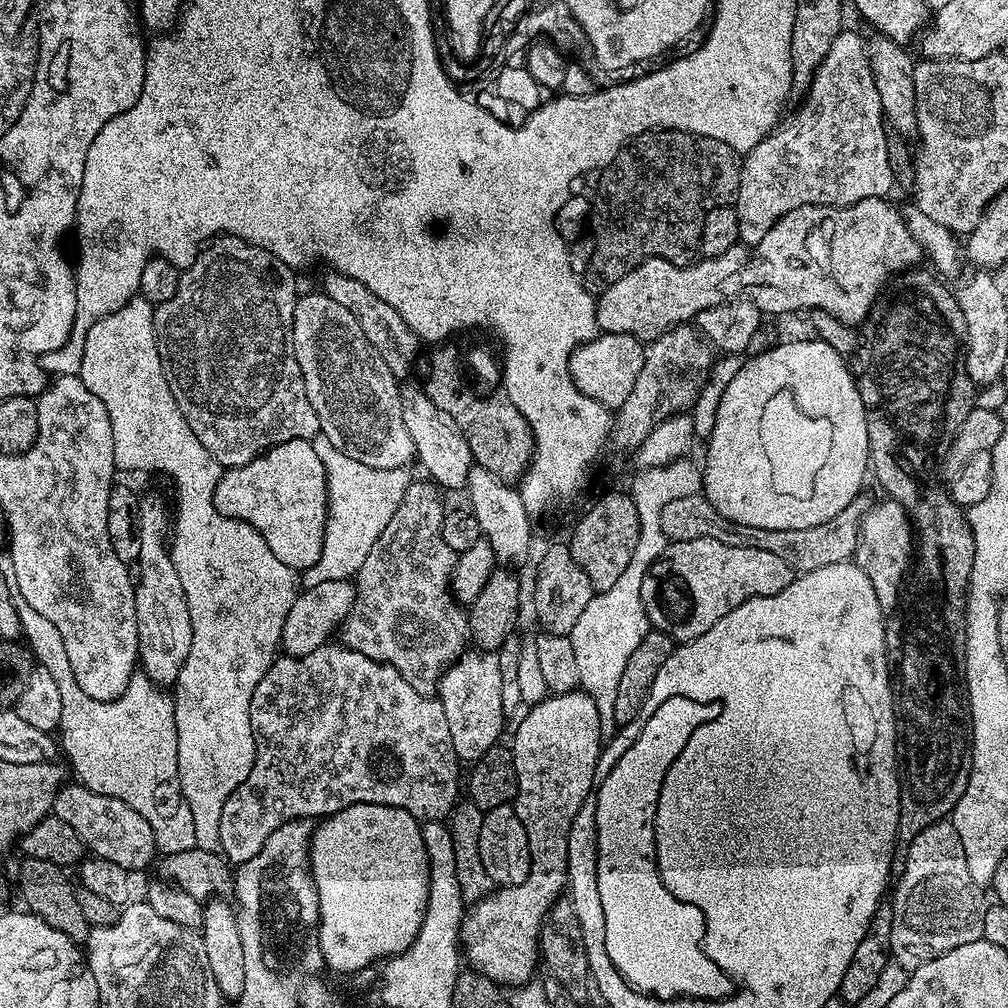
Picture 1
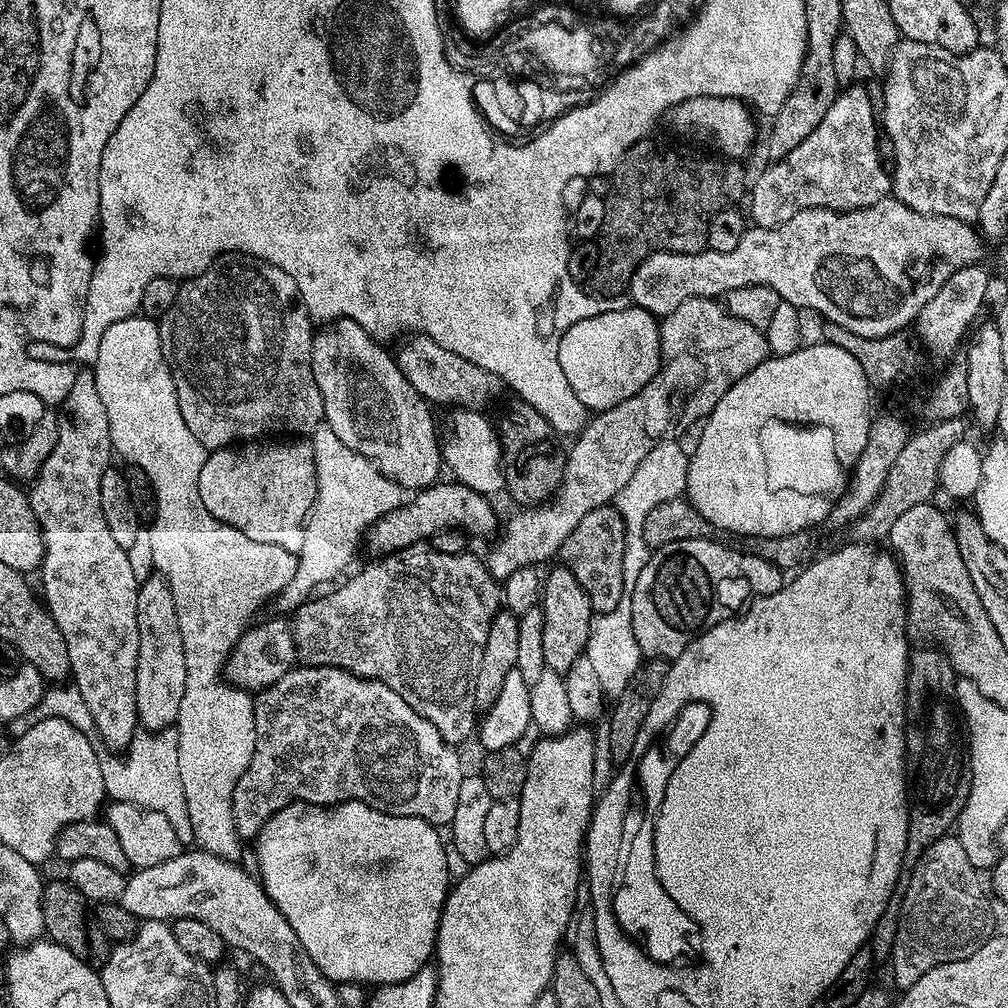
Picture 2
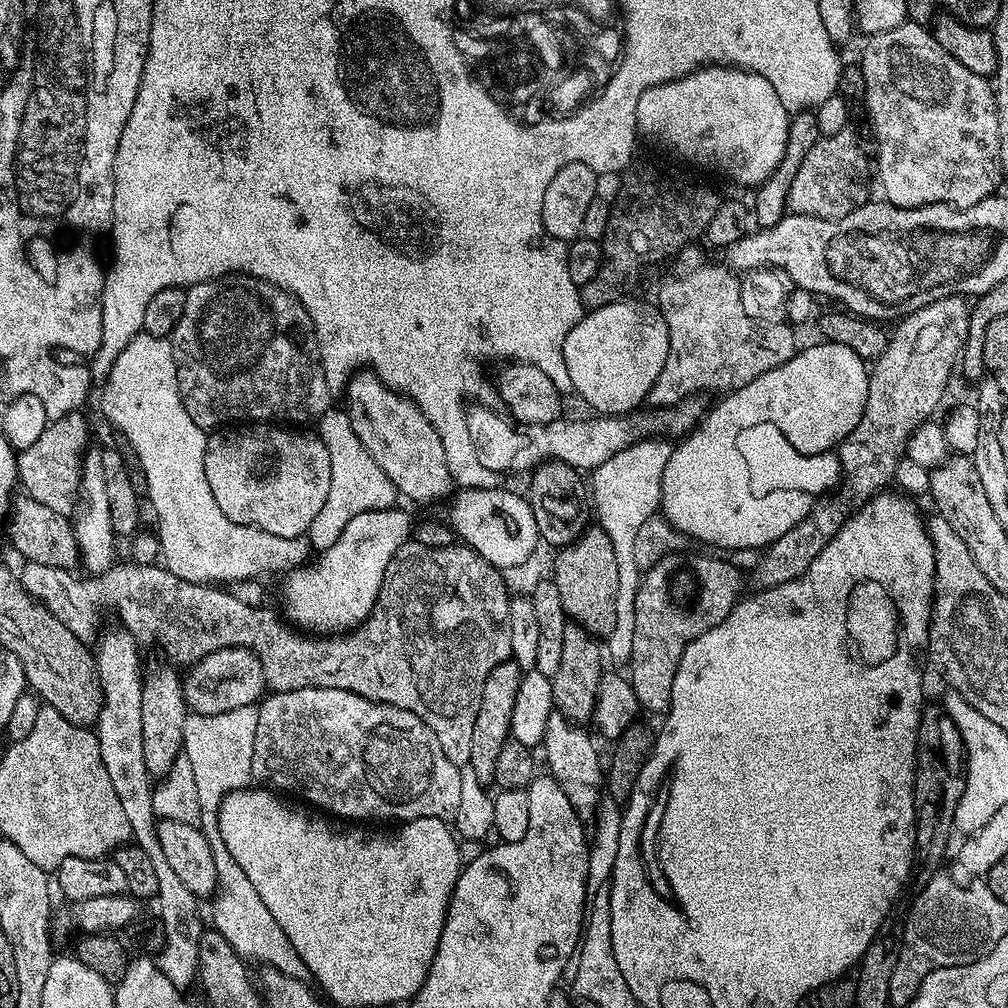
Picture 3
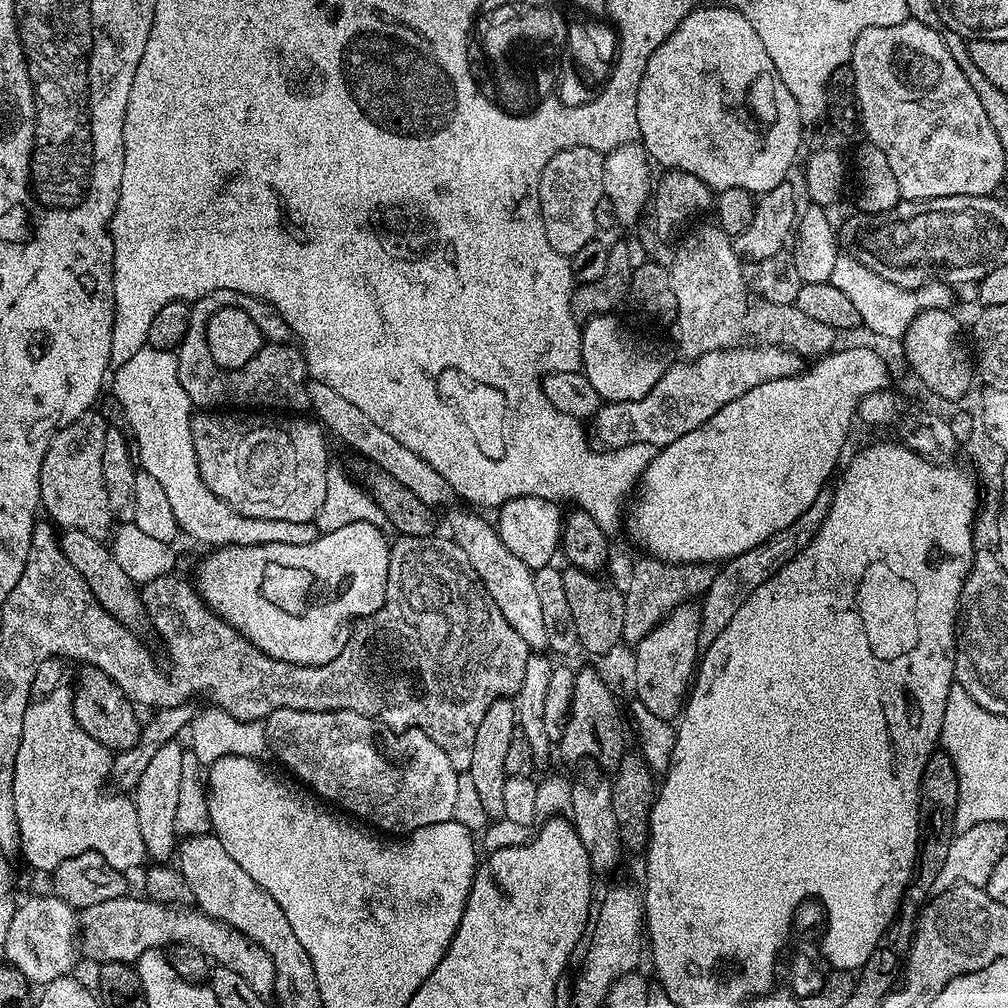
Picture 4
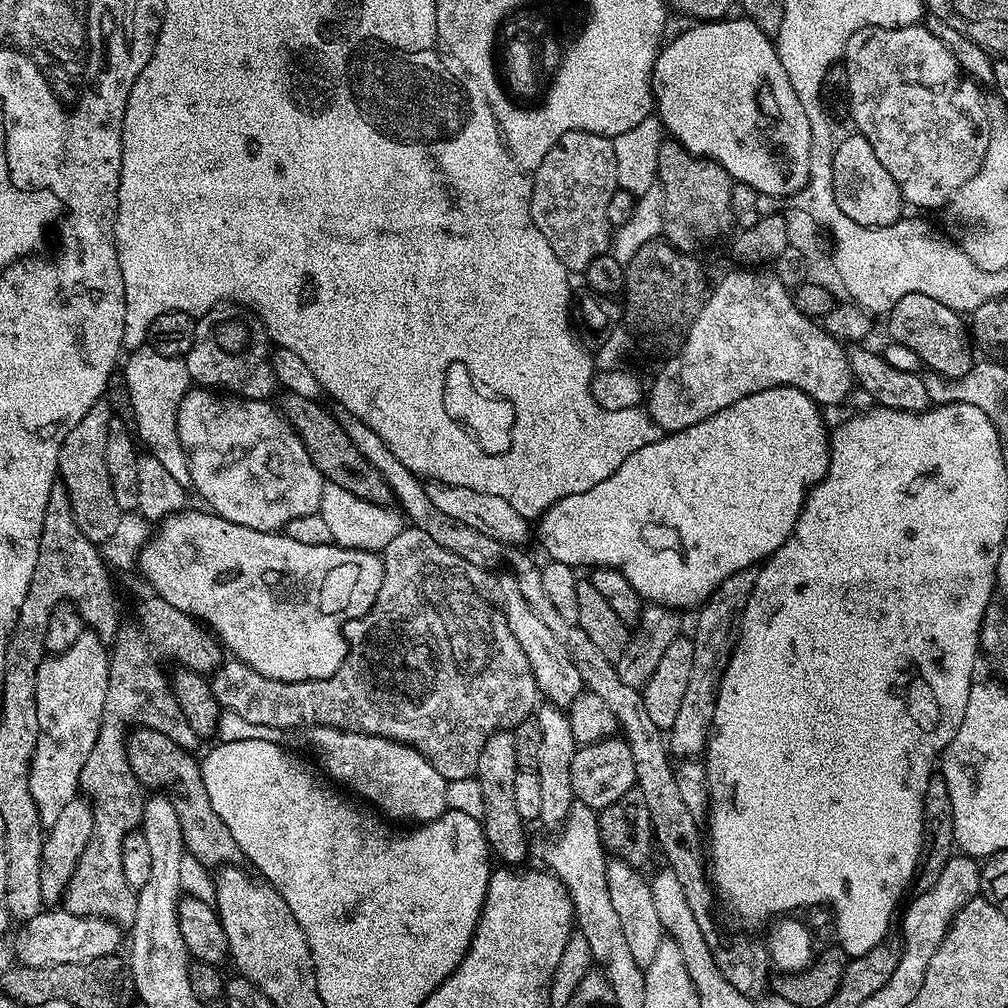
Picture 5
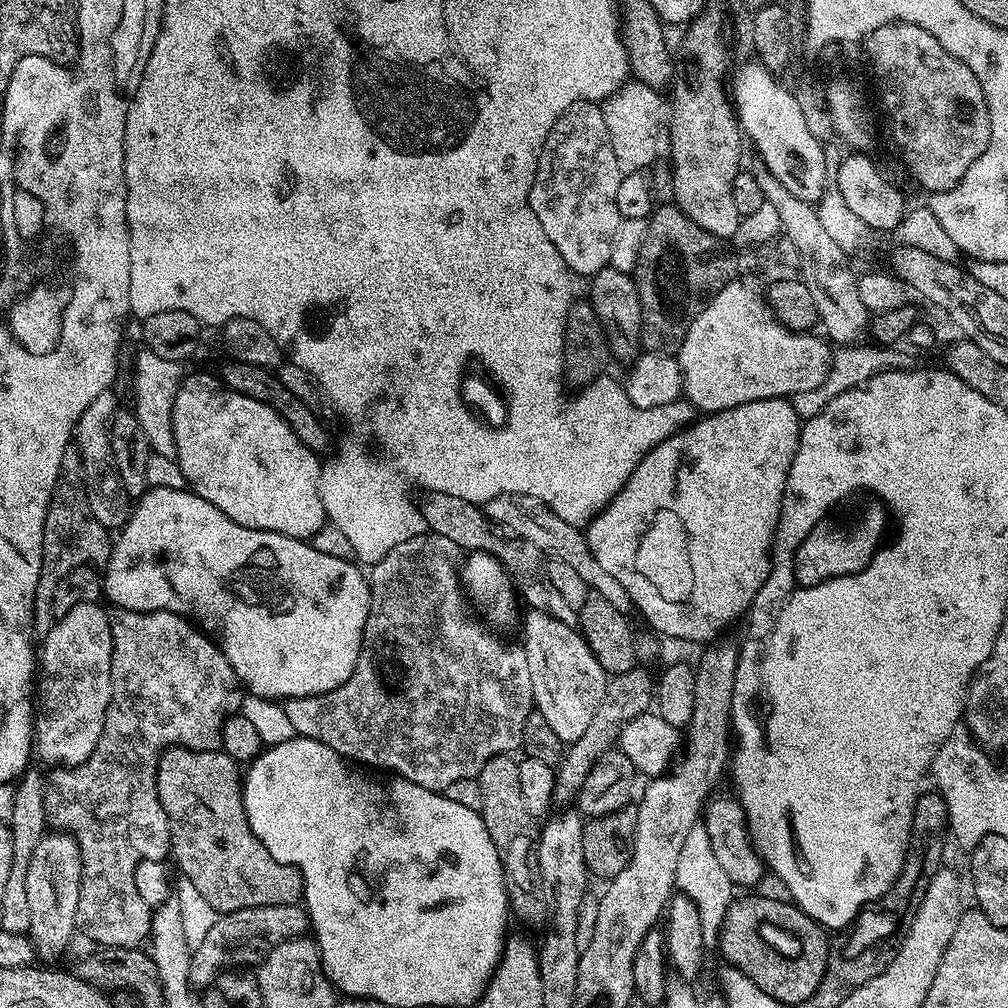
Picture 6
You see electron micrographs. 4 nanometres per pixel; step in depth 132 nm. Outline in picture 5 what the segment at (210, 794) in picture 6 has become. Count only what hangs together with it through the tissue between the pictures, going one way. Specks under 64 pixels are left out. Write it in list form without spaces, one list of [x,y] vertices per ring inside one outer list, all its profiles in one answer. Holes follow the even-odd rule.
[[[133,727],[126,737],[126,743],[128,761],[141,785],[148,790],[167,790],[170,793],[187,855],[198,858],[198,862],[207,866],[235,865],[241,859],[240,848],[234,842],[234,834],[230,834],[226,822],[222,822],[222,818],[218,818],[210,806],[200,773],[200,760],[192,757],[195,755],[189,749],[178,746],[174,738],[153,728]]]

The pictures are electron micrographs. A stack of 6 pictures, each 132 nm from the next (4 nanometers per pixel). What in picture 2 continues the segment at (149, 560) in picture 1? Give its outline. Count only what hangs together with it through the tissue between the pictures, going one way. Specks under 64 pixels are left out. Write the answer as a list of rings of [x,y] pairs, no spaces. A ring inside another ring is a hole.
[[[153,574],[139,583],[138,590],[138,660],[136,664],[136,708],[138,723],[145,731],[160,731],[173,727],[186,686],[186,662],[182,650],[182,634],[178,630],[178,610],[174,610],[174,597],[162,575]]]

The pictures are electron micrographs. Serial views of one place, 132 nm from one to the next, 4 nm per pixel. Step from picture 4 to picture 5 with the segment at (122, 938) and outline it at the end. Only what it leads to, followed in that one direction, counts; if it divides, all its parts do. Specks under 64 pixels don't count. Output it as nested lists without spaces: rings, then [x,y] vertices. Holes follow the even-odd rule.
[[[45,910],[26,921],[23,928],[24,930],[16,938],[16,944],[14,943],[14,956],[25,968],[62,966],[66,962],[90,962],[103,956],[115,956],[121,951],[119,949],[121,925],[103,920],[101,916],[75,916],[63,910],[57,912]]]

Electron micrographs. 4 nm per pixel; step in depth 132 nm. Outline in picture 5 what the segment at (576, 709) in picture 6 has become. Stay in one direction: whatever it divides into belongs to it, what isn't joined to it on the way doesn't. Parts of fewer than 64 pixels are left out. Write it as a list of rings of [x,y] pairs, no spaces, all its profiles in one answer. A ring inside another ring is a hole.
[[[506,574],[501,578],[500,588],[504,592],[508,592],[504,596],[504,604],[502,603],[504,617],[514,634],[514,638],[518,638],[518,646],[522,646],[522,651],[528,656],[530,670],[534,670],[539,695],[547,703],[555,704],[558,708],[567,709],[578,699],[580,693],[585,691],[585,686],[582,678],[579,677],[577,667],[574,666],[571,658],[567,656],[566,651],[562,650],[561,645],[557,643],[553,632],[549,631],[549,627],[530,608],[526,598],[517,591],[516,581],[513,580],[511,575]]]

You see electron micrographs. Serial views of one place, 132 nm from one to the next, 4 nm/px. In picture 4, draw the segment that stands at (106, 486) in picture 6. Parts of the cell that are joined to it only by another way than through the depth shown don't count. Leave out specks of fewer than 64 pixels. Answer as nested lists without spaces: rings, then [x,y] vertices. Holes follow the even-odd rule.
[[[99,410],[84,412],[82,418],[63,428],[50,442],[40,475],[40,507],[45,513],[48,511],[47,519],[61,529],[82,530],[82,534],[103,541],[109,539],[114,528],[102,478],[102,445],[109,427]]]

